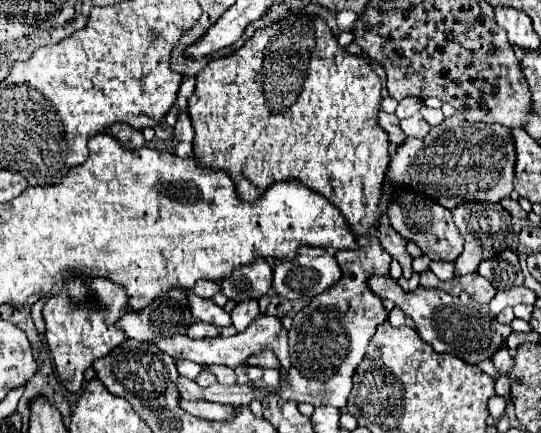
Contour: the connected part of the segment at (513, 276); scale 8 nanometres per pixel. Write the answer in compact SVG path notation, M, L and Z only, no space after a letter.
M510 249L502 251L498 257L494 259L486 259L480 263L478 273L486 279L490 279L490 283L494 283L494 287L498 291L508 291L512 287L522 285L524 275L522 269L518 265L518 257L516 253L512 253Z

